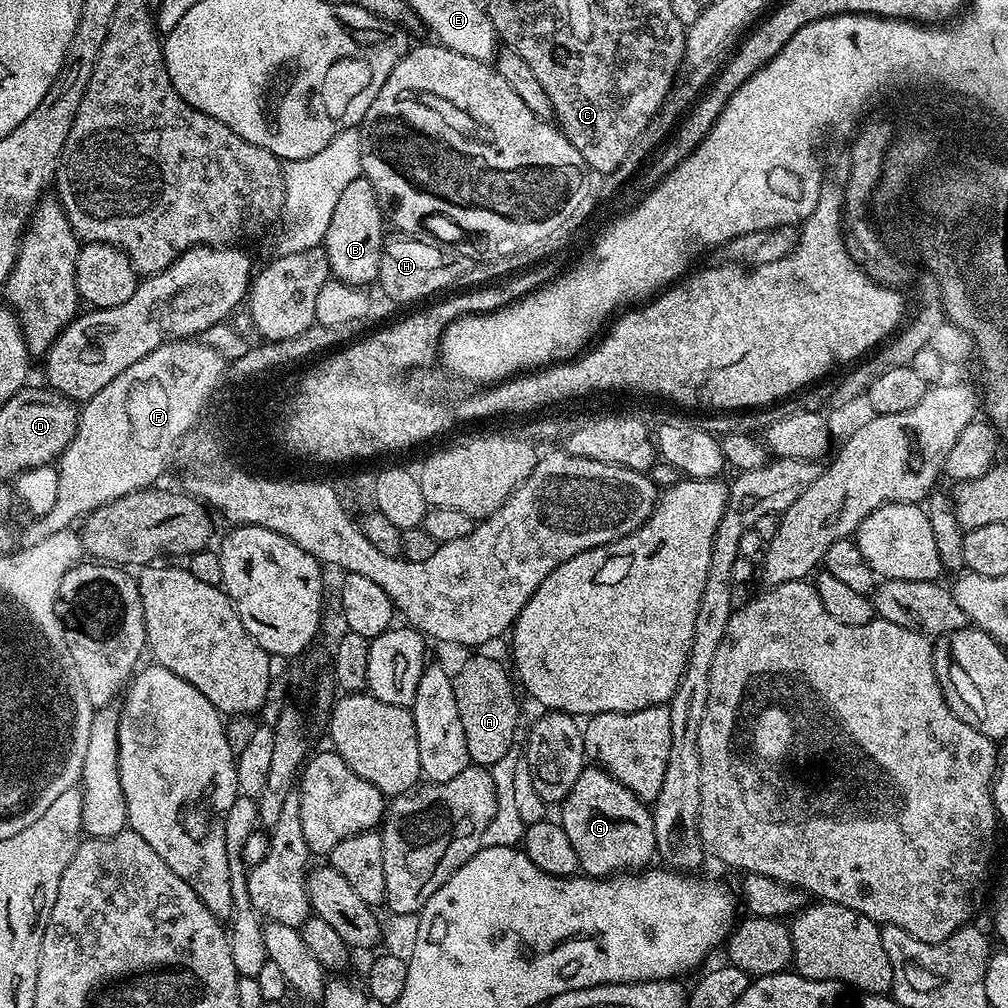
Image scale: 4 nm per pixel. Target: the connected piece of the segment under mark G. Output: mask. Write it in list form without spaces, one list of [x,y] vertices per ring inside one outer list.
[[[586,766],[582,774],[578,774],[578,782],[574,782],[574,790],[559,805],[558,823],[566,830],[566,838],[570,838],[570,846],[574,846],[574,854],[578,854],[579,871],[586,876],[601,878],[619,874],[629,870],[640,870],[653,863],[656,856],[656,839],[654,838],[654,822],[651,807],[622,786],[608,772],[599,766]]]

